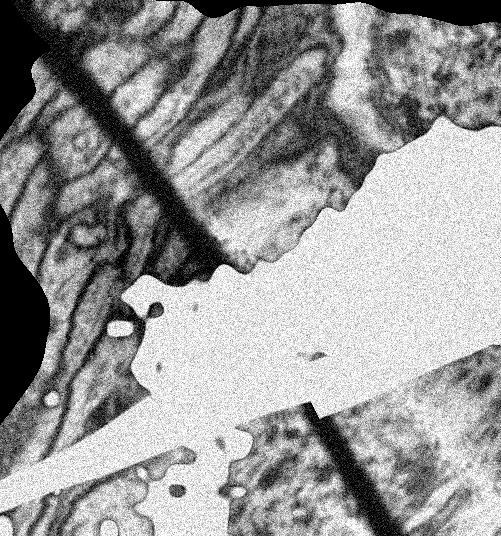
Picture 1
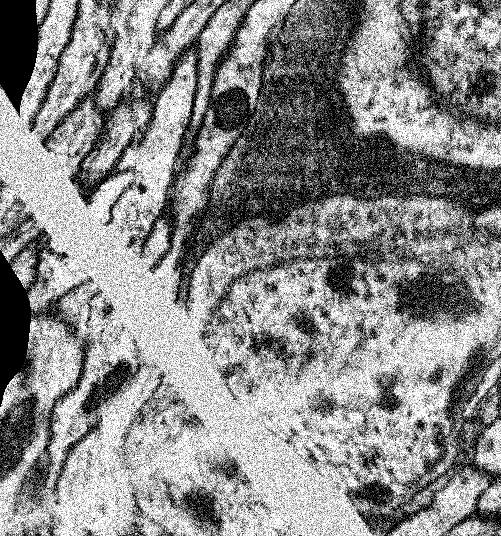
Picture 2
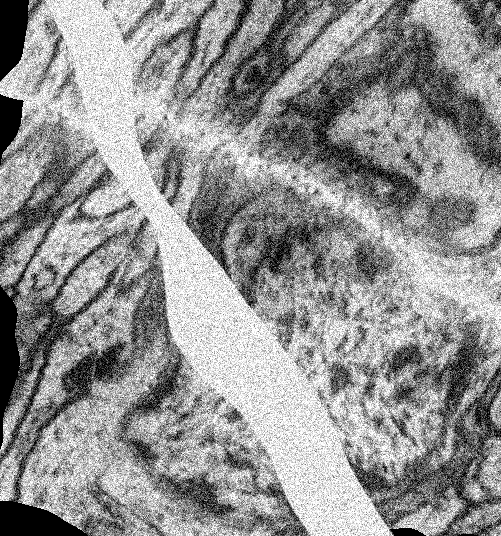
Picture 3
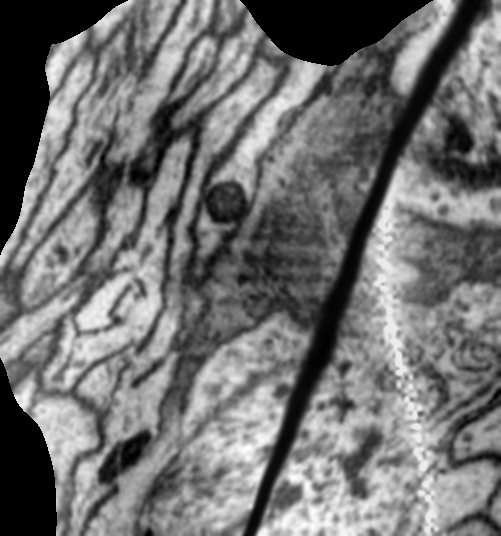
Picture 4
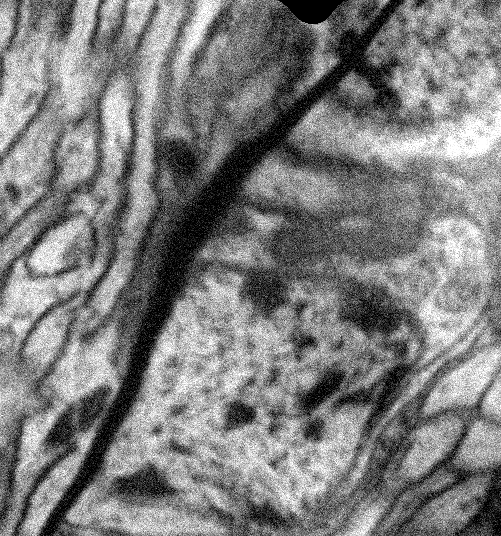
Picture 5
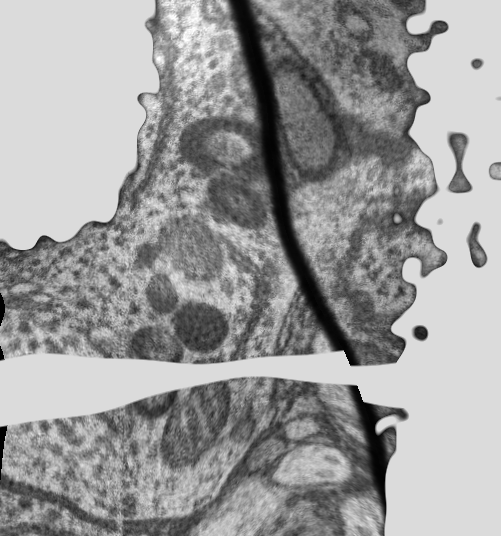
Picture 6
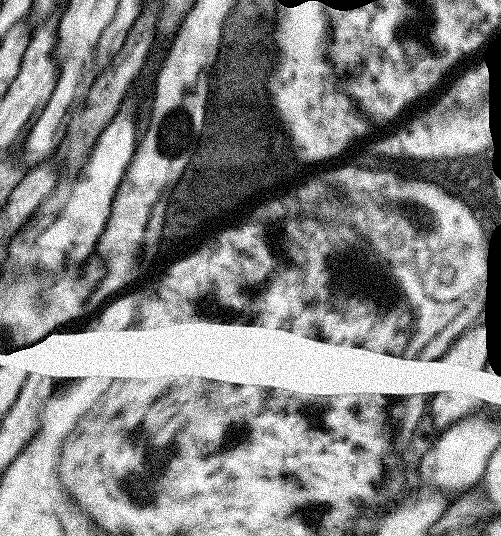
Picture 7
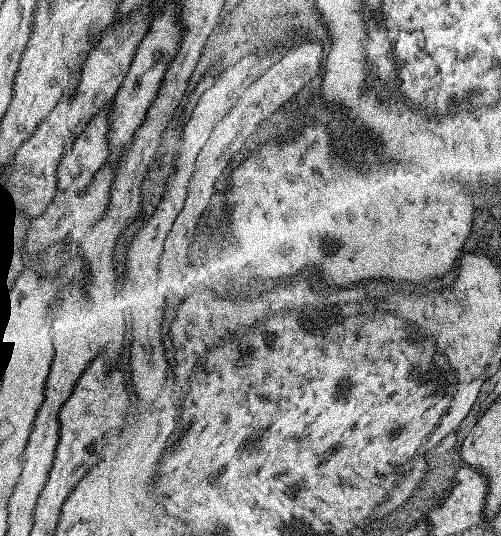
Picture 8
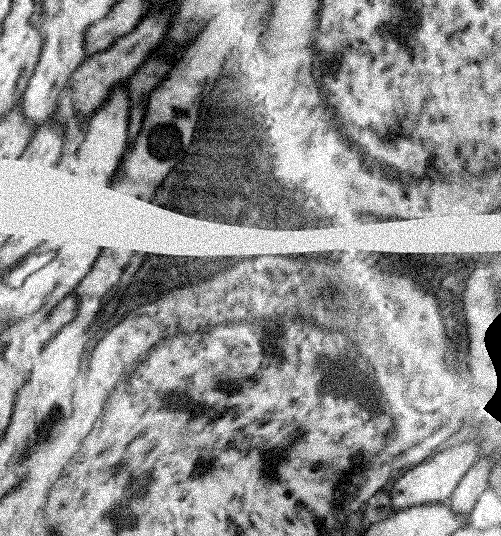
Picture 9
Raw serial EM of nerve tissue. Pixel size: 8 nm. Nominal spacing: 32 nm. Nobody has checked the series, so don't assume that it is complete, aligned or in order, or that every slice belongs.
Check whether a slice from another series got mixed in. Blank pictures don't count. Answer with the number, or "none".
6

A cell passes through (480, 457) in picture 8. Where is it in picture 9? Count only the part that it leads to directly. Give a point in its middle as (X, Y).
(432, 484)

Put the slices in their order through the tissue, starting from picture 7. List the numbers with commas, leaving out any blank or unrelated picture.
7, 9, 2, 4, 5, 3, 1, 8

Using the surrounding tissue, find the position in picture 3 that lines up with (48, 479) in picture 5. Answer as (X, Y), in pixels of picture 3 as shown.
(64, 415)

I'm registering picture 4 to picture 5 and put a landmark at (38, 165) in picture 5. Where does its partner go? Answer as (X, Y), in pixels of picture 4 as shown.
(89, 224)

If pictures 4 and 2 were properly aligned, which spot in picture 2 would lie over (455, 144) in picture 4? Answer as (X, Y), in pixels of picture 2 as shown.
(477, 90)

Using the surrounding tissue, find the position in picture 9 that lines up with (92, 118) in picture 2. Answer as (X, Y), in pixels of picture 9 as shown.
(24, 119)

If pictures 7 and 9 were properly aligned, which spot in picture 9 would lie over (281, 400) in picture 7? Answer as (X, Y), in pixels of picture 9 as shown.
(249, 439)

